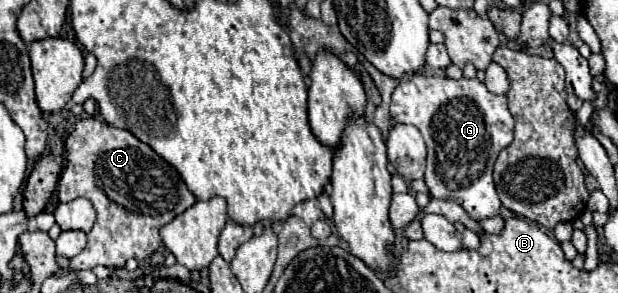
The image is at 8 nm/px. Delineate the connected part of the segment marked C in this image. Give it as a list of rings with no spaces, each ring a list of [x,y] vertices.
[[[88,117],[80,119],[74,125],[74,131],[66,139],[66,165],[58,181],[58,199],[62,203],[74,201],[78,197],[86,197],[94,203],[98,211],[98,221],[88,233],[88,243],[82,253],[70,259],[68,267],[60,267],[54,277],[64,277],[78,269],[94,269],[96,265],[104,267],[124,267],[128,259],[144,261],[160,247],[160,227],[170,223],[176,215],[184,213],[188,207],[196,203],[196,197],[190,193],[178,171],[166,163],[150,145],[136,139],[126,129],[110,127],[104,119]]]

